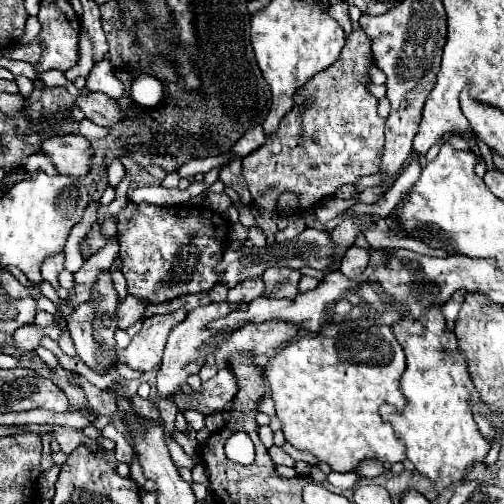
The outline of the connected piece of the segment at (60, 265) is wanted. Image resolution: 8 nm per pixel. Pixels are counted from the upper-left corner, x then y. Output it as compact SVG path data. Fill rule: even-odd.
M58 253L54 257L48 257L42 265L42 277L48 281L54 289L58 289L58 273L64 269L64 253Z

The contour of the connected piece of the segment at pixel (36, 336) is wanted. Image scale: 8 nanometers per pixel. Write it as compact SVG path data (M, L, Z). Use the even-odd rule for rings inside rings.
M28 325L28 327L20 327L16 333L14 333L14 339L16 339L16 347L18 349L36 349L40 345L40 339L42 337L50 337L54 341L58 341L60 337L60 329L56 325L46 325L46 327L40 327L40 325Z

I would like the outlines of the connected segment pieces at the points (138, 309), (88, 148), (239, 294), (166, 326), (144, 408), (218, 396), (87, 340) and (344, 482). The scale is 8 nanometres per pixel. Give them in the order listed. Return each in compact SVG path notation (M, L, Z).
M132 295L126 297L126 301L120 303L120 307L116 309L116 317L112 319L112 325L118 329L128 329L130 325L134 325L136 321L142 319L144 307L146 307L146 301L134 299Z
M68 135L68 137L52 137L44 141L44 155L48 155L62 175L82 177L90 173L94 147L82 135Z
M250 277L242 283L238 283L236 287L232 287L228 291L228 301L232 303L250 303L254 301L256 297L260 297L264 291L264 283L262 283L262 277Z
M182 307L172 313L154 315L154 317L146 319L140 333L136 337L132 337L130 345L120 353L122 361L128 367L132 367L136 371L144 371L144 373L156 369L158 363L162 361L162 351L164 351L170 329L174 325L182 323L182 319L186 319L186 315L188 315L188 311Z
M134 395L132 407L134 407L134 411L138 411L140 415L144 415L144 417L148 417L148 419L154 419L154 421L160 421L160 419L162 419L162 417L160 417L160 411L158 411L148 399L142 399L142 397Z
M220 369L210 381L202 383L200 391L192 391L190 395L178 391L174 403L178 411L198 411L202 415L212 415L216 411L224 411L226 405L236 395L236 377L230 369Z
M88 301L88 303L76 307L66 317L66 325L68 325L70 337L74 341L76 353L82 357L82 361L88 367L102 373L102 369L106 369L108 363L102 363L102 353L92 339L92 317L94 317L94 307L92 307L92 301Z
M332 471L328 475L328 483L338 487L338 489L350 489L350 487L354 487L354 483L358 479L362 479L362 475L356 473L356 471L352 471L352 473L336 473L336 471Z

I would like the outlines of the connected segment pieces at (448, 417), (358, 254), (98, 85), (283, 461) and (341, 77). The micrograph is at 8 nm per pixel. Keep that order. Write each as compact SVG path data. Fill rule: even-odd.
M430 307L430 311L418 319L406 313L392 323L390 329L406 353L406 371L400 379L406 405L404 409L382 407L380 417L390 421L404 439L406 455L414 467L428 475L434 485L450 487L462 481L464 471L474 461L482 461L490 451L490 443L480 435L472 417L472 405L478 403L478 391L468 375L456 335L446 331L442 307Z
M350 247L350 249L346 251L346 255L342 257L340 271L342 271L346 277L354 279L354 277L358 277L358 275L366 269L368 257L370 257L370 255L368 255L366 249L362 249L362 247Z
M102 59L100 63L94 65L94 69L90 71L90 75L88 75L88 79L86 79L86 87L88 87L90 91L106 93L106 95L110 95L110 97L114 97L114 99L122 97L122 93L124 93L122 81L114 75L112 65L110 65L106 59Z
M272 447L270 451L270 457L272 457L272 461L276 463L276 465L294 465L296 461L284 451L284 449L280 449L280 447Z
M356 29L348 35L338 61L334 61L326 71L314 75L314 79L306 81L296 91L294 107L282 117L280 129L272 137L268 137L260 149L242 159L242 175L250 189L254 205L276 213L278 197L284 191L290 191L298 195L300 209L312 209L324 199L332 197L338 187L356 183L360 177L380 171L380 157L384 149L384 119L376 113L378 99L366 89L366 85L370 83L370 65L374 65L370 39L362 29Z

